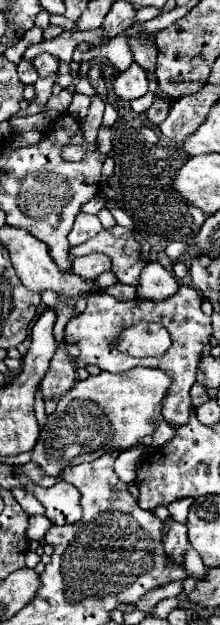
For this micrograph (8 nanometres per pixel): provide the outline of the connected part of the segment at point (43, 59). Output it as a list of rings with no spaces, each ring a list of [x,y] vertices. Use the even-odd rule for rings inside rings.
[[[40,54],[32,60],[34,68],[38,70],[40,78],[56,78],[58,74],[58,58],[50,56],[50,54]]]

